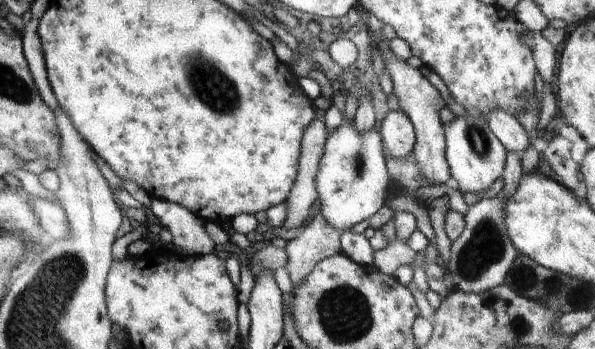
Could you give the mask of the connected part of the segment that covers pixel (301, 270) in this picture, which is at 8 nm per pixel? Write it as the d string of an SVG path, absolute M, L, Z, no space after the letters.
M320 212L308 226L304 227L304 230L302 230L296 238L287 242L284 249L286 250L286 254L288 254L288 262L285 267L290 274L290 280L293 286L300 286L300 284L304 282L304 278L312 272L312 268L314 268L320 260L342 252L340 237L343 232L346 232L346 230L336 230L336 228L332 228L332 226L324 220L324 216L322 216L322 212Z

